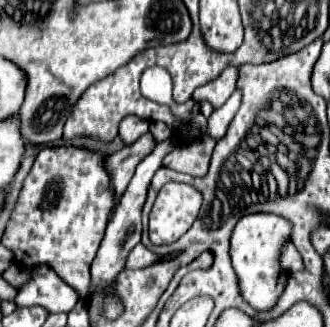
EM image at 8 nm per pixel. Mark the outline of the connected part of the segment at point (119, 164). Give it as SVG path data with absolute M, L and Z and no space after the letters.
M147 132L137 142L133 142L131 146L125 146L123 150L113 152L107 158L107 168L111 170L111 174L115 178L115 194L117 194L117 200L121 198L121 194L125 192L131 176L135 174L135 166L143 158L147 158L155 150L155 146L157 146L157 142L155 142L153 134Z

